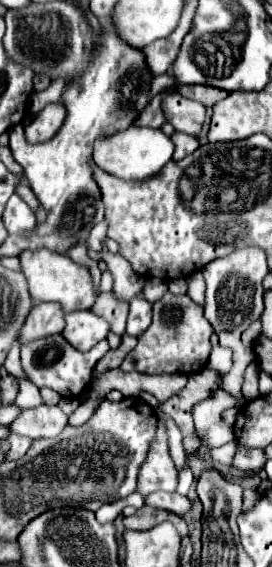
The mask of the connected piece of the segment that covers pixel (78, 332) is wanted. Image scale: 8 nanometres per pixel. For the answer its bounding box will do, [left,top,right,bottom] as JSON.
[62,310,110,352]

